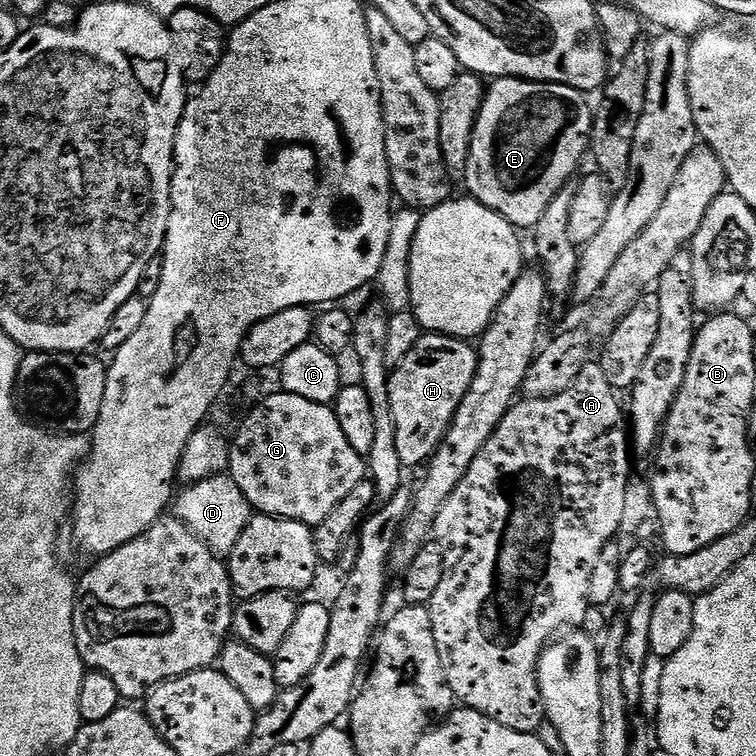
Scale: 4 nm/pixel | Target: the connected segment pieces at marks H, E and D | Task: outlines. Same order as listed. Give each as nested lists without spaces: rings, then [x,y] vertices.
[[[443,334],[423,336],[400,365],[391,369],[388,385],[390,410],[394,414],[394,442],[398,442],[398,458],[402,458],[405,469],[412,470],[415,464],[423,465],[432,459],[477,370],[477,349],[469,341]]]
[[[496,78],[491,81],[490,87],[485,91],[482,110],[478,114],[478,122],[474,126],[474,138],[470,142],[470,162],[464,175],[463,183],[468,184],[471,199],[479,204],[484,204],[490,210],[494,210],[502,218],[506,218],[517,229],[535,229],[538,218],[542,218],[542,213],[546,211],[546,206],[562,190],[562,186],[569,183],[577,175],[576,167],[580,164],[580,159],[586,156],[590,148],[590,137],[592,135],[592,118],[594,115],[593,105],[588,105],[589,97],[577,88],[571,88],[565,84],[545,84],[535,80],[518,80],[515,78]]]
[[[227,474],[210,476],[204,480],[195,481],[188,490],[177,497],[174,509],[177,517],[183,521],[192,532],[198,534],[213,552],[227,556],[232,552],[234,544],[241,537],[252,517],[252,507],[238,484]]]

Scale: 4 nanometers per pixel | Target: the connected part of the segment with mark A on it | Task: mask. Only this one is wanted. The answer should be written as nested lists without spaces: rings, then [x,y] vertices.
[[[589,362],[582,370],[582,374],[578,374],[578,378],[574,382],[574,386],[570,386],[570,390],[562,390],[562,394],[554,394],[548,398],[527,398],[517,399],[512,409],[506,414],[506,418],[502,418],[502,422],[498,422],[498,426],[494,430],[494,434],[490,434],[490,438],[486,442],[486,446],[482,446],[482,450],[478,450],[478,458],[474,458],[474,462],[470,462],[470,470],[466,470],[466,478],[462,478],[462,482],[458,482],[458,486],[454,486],[454,494],[450,494],[450,498],[446,498],[446,506],[442,506],[442,510],[438,510],[438,518],[434,529],[435,543],[444,547],[444,569],[442,570],[442,583],[438,586],[438,590],[434,594],[434,598],[426,606],[430,614],[430,622],[434,630],[434,642],[438,642],[438,654],[442,658],[442,670],[446,674],[446,682],[450,686],[453,697],[463,707],[473,708],[482,714],[486,714],[494,722],[498,722],[502,726],[506,726],[510,730],[518,730],[519,732],[535,733],[536,727],[541,723],[545,723],[544,703],[542,702],[542,694],[540,693],[540,682],[536,677],[536,668],[540,665],[540,656],[548,647],[550,641],[557,634],[563,633],[569,626],[580,626],[584,619],[588,616],[590,605],[590,577],[594,575],[594,565],[598,563],[598,558],[602,554],[602,550],[608,544],[613,543],[617,539],[620,527],[622,526],[622,513],[625,511],[626,490],[630,480],[633,479],[632,460],[628,457],[630,453],[630,428],[626,423],[626,408],[618,397],[617,389],[610,386],[610,382],[606,382],[606,374],[602,374],[599,363]]]

